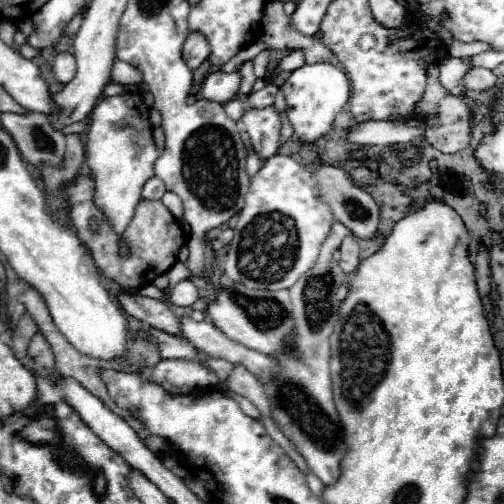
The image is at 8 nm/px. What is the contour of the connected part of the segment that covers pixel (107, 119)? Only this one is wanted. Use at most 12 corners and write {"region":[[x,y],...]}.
{"region":[[140,92],[102,98],[86,162],[116,234],[160,152]]}

